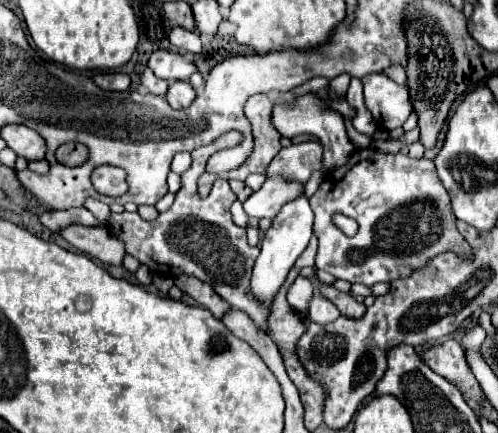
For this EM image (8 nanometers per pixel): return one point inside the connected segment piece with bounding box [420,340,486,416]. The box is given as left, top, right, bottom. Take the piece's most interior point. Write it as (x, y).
(447, 359)

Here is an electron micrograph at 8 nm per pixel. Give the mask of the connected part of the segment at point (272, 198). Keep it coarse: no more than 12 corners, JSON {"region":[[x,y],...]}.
{"region":[[268,176],[244,202],[254,218],[274,218],[298,198],[304,184]]}

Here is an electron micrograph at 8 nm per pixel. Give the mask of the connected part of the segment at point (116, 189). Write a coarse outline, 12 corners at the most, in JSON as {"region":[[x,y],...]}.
{"region":[[100,166],[92,184],[100,194],[122,196],[126,174],[114,166]]}

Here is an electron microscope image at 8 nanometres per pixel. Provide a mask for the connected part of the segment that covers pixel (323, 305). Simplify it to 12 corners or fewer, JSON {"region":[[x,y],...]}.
{"region":[[326,298],[310,302],[310,320],[328,324],[338,318],[338,308]]}

